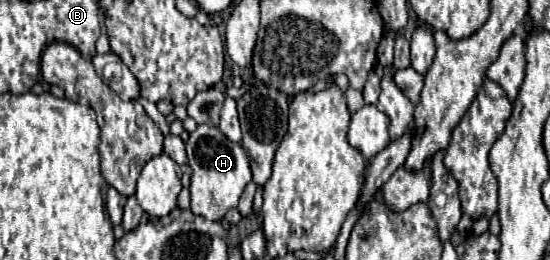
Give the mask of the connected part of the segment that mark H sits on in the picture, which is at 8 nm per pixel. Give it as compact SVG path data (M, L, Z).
M198 124L186 142L186 152L188 166L192 168L190 210L196 216L204 216L208 220L222 220L230 208L238 206L238 198L244 186L252 180L246 150L240 144L230 142L216 126Z

